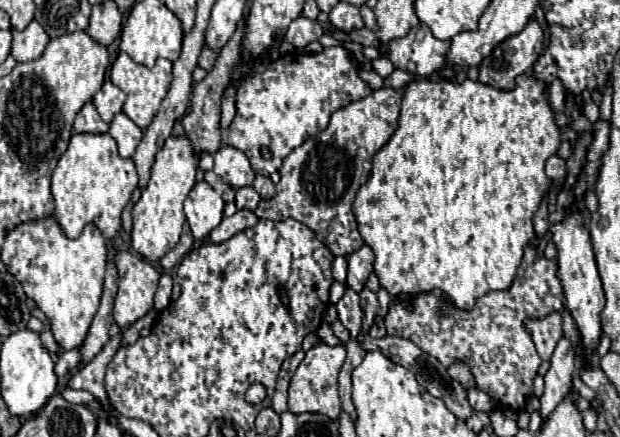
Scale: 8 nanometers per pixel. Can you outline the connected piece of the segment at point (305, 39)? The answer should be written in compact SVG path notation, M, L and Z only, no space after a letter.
M297 17L289 25L289 29L285 33L285 41L295 45L297 49L303 49L313 41L319 41L321 35L323 35L323 29L319 27L317 21L309 21L307 17Z

